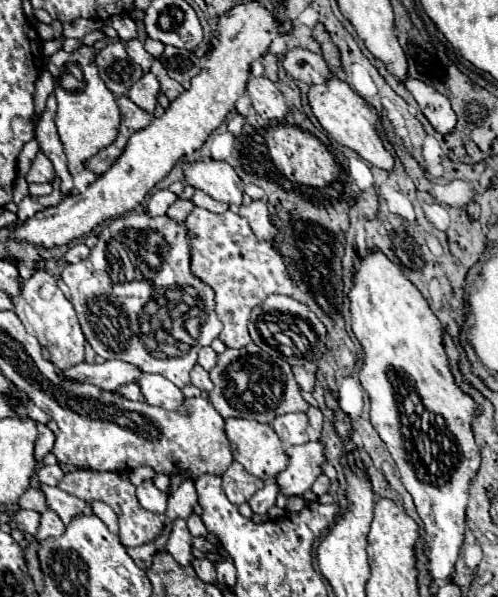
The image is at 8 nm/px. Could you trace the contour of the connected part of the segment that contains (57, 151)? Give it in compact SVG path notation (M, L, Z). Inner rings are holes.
M50 94L46 102L46 110L40 116L40 122L36 124L36 136L38 136L40 150L52 160L54 172L62 180L62 194L70 194L74 190L74 184L72 184L70 172L66 172L66 154L60 142L54 118L56 118L56 96Z

